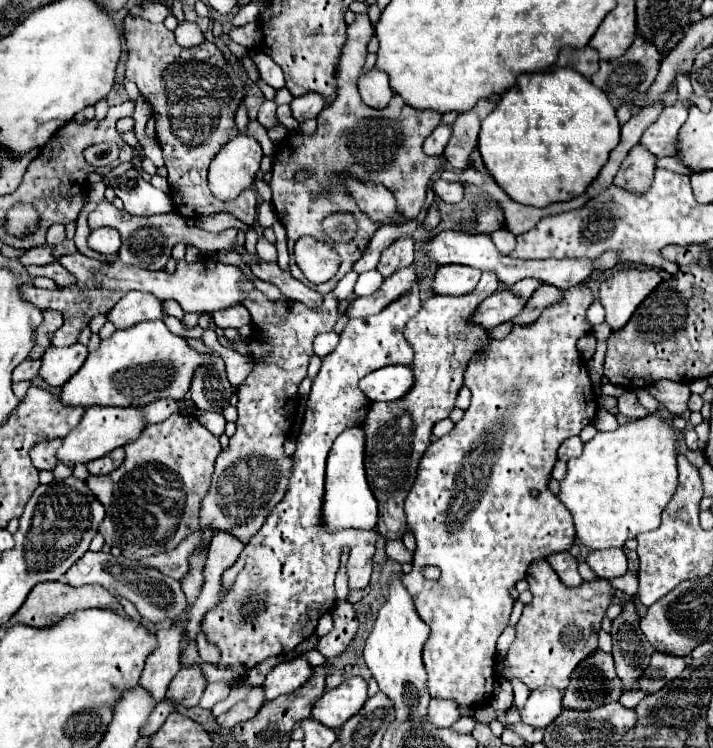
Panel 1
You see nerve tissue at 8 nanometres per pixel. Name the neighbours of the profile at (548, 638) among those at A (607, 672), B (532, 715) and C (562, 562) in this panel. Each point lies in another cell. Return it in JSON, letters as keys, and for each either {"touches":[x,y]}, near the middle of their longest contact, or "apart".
{"A":{"touches":[576,667]},"B":{"touches":[548,687]},"C":{"touches":[559,577]}}

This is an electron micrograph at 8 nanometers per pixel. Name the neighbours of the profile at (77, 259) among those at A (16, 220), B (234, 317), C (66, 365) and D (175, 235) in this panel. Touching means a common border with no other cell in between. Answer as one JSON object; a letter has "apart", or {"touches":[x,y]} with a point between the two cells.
{"A":"apart","B":{"touches":[226,307]},"C":{"touches":[63,346]},"D":{"touches":[141,266]}}

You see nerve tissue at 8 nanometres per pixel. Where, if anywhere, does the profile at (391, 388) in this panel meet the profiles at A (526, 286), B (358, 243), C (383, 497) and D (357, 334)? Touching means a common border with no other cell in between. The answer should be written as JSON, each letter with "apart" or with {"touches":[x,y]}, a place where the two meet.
{"A":"apart","B":"apart","C":{"touches":[405,394]},"D":{"touches":[374,371]}}

